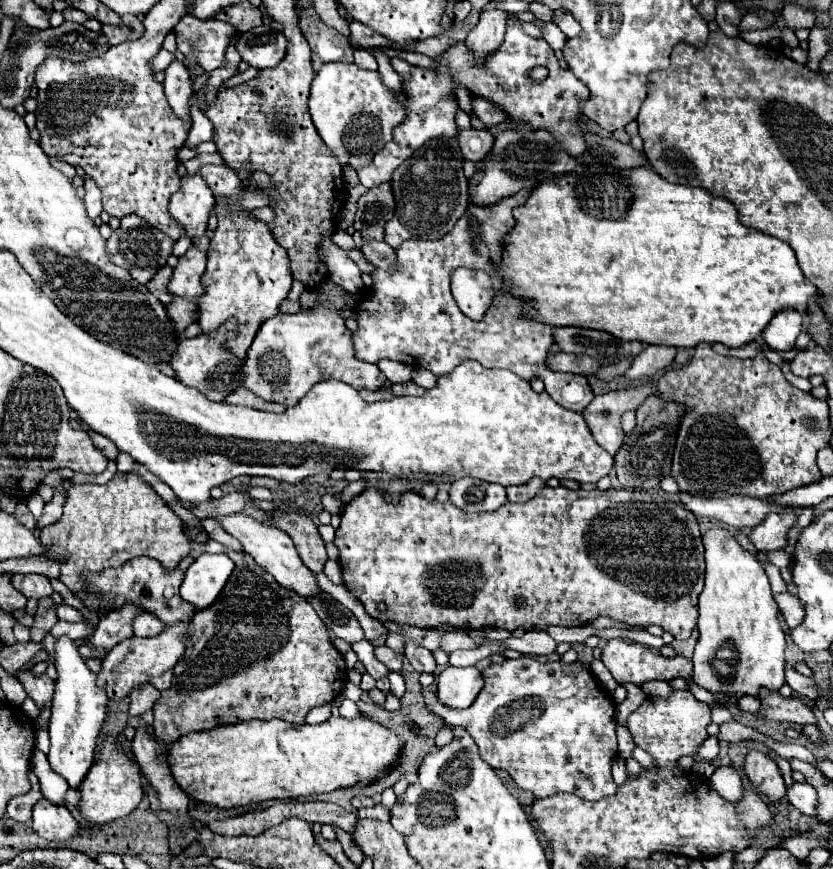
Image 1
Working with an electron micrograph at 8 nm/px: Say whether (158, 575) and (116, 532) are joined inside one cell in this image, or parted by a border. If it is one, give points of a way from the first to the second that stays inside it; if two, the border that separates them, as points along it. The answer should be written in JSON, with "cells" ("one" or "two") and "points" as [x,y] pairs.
{"cells":"two","points":[[82,575],[85,571],[96,573],[103,572],[109,567],[117,568],[140,556],[155,558],[170,570],[178,567]]}

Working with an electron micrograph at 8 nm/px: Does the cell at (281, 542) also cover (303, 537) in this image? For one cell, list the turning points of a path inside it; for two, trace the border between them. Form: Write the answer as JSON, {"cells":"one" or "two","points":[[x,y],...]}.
{"cells":"two","points":[[265,521],[266,524],[283,530],[292,538],[302,562],[314,573]]}

